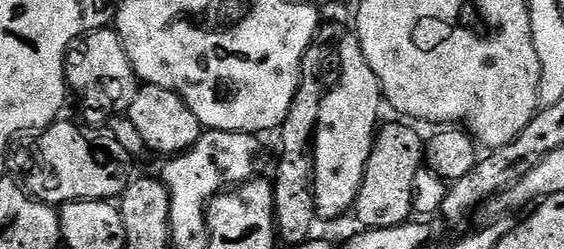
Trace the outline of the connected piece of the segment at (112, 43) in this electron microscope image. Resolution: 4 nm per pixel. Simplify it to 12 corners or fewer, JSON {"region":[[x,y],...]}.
{"region":[[114,28],[67,50],[65,76],[91,109],[126,111],[137,78]]}

